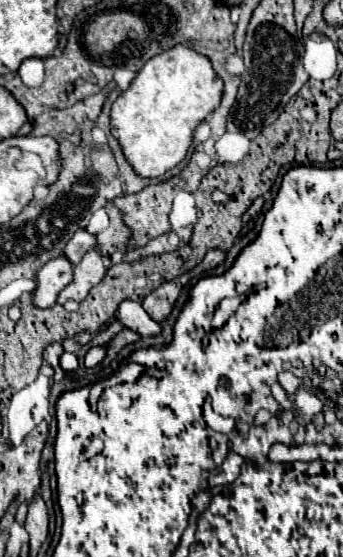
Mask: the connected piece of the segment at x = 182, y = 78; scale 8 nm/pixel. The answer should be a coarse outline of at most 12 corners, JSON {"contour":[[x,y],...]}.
{"contour":[[177,44],[115,100],[111,134],[139,176],[187,156],[219,106],[209,58]]}

